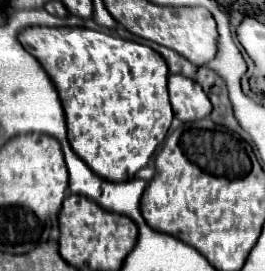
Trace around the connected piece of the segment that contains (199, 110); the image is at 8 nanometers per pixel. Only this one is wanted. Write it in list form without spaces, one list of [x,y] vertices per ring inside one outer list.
[[[171,74],[167,88],[175,118],[179,118],[181,122],[189,122],[193,118],[209,116],[211,102],[207,94],[201,90],[201,86],[197,86],[197,82],[181,74]]]

